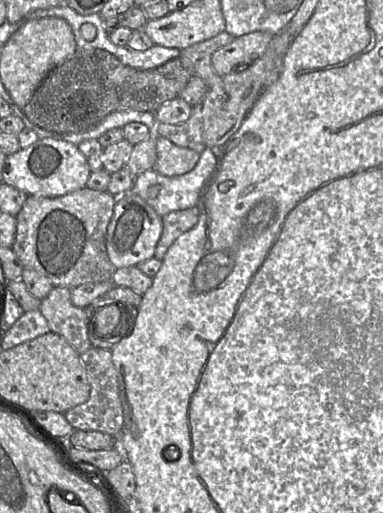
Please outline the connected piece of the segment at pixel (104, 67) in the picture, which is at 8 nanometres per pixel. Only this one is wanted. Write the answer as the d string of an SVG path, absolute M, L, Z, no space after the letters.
M79 49L57 65L22 109L28 119L40 128L59 134L76 134L95 129L109 114L123 110L156 112L157 109L179 97L193 73L182 58L174 58L149 70L135 69L121 63L114 55L102 49Z

